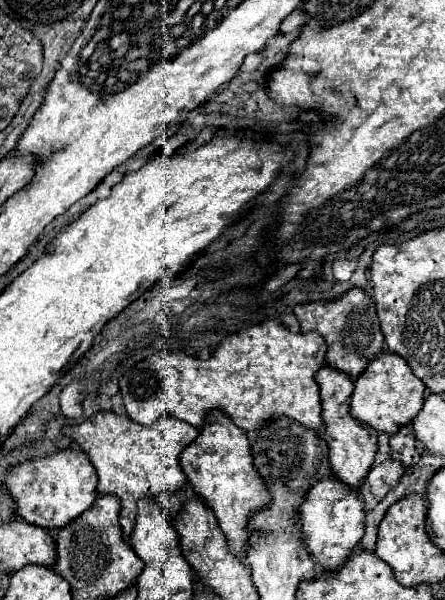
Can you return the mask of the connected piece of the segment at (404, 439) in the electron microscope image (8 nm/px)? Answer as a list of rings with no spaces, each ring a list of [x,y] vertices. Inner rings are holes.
[[[410,424],[406,428],[400,428],[392,438],[390,438],[390,456],[398,460],[402,466],[414,466],[420,460],[420,454],[416,450],[416,440],[414,432],[410,432]]]

